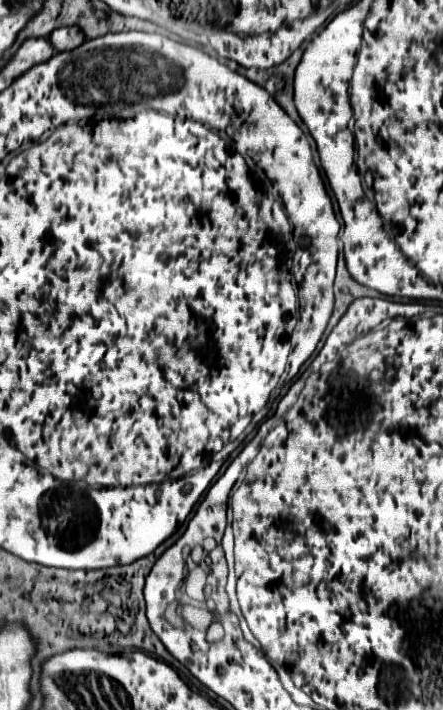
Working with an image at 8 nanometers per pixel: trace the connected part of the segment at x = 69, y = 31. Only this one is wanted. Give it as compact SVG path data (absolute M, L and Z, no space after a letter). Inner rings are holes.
M73 25L73 27L55 29L55 33L51 33L49 41L53 43L55 51L71 51L71 49L83 45L87 41L87 37L83 37L83 31L75 29L75 25Z

